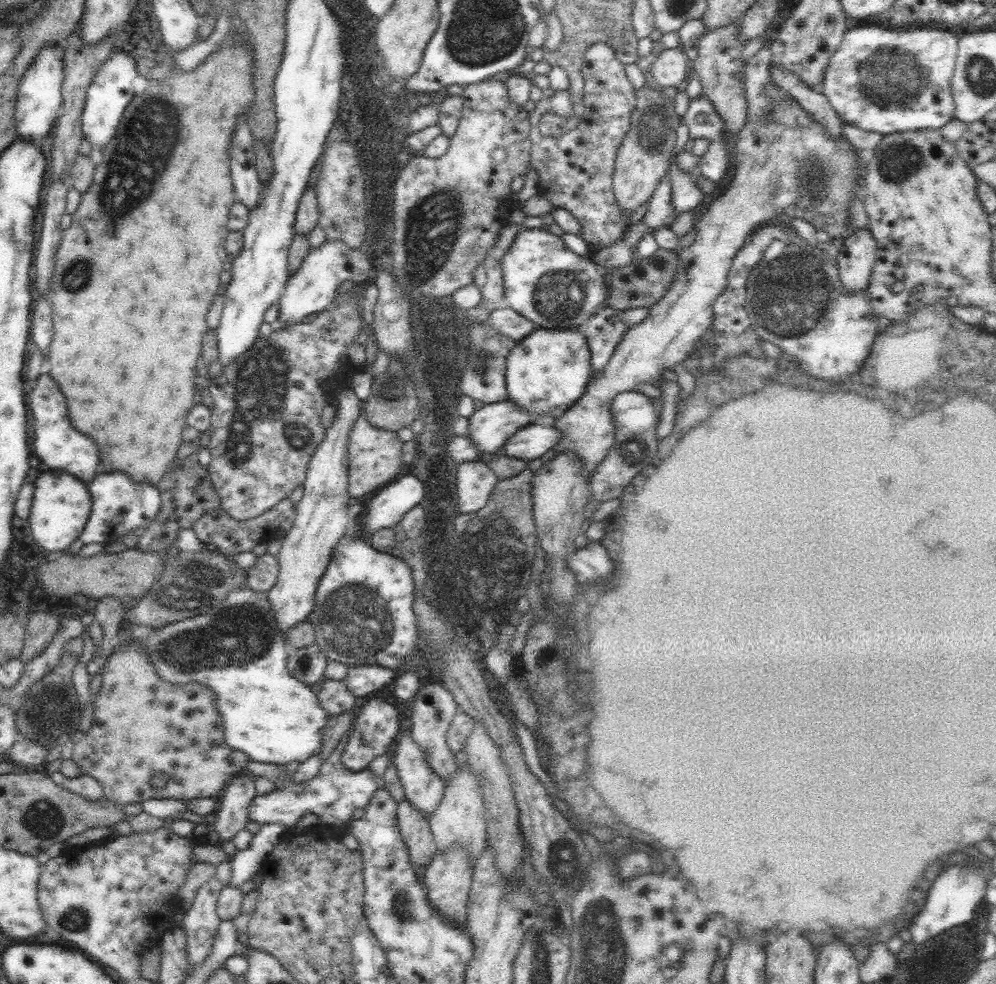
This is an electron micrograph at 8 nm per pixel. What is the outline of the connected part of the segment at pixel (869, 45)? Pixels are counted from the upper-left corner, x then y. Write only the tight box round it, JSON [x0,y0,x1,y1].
[822,26,958,136]

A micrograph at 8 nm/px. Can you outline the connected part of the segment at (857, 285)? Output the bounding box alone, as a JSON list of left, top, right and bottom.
[836,228,876,292]

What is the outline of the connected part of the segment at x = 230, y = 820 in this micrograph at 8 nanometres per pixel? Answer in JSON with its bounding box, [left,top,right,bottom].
[211,773,255,844]

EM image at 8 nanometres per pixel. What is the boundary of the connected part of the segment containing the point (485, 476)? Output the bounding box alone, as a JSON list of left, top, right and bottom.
[456,461,497,513]

